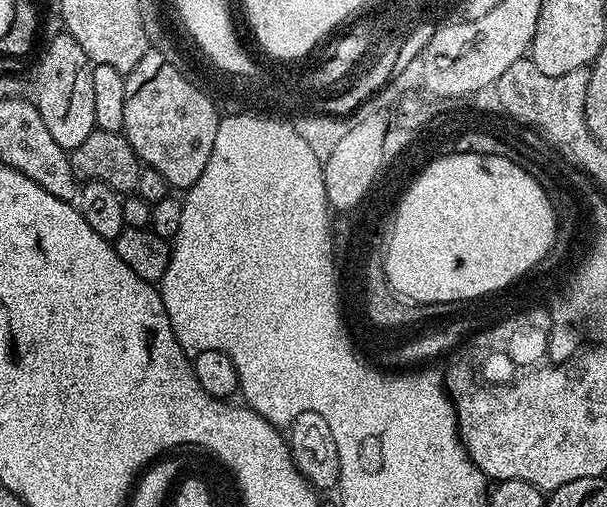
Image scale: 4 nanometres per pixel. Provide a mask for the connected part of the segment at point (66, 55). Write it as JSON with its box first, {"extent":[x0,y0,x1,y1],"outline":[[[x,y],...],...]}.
{"extent":[32,33,96,152],"outline":[[[59,33],[50,39],[34,67],[34,95],[32,102],[38,108],[48,133],[52,133],[56,145],[72,152],[96,130],[96,105],[92,98],[92,64],[71,35]]]}

